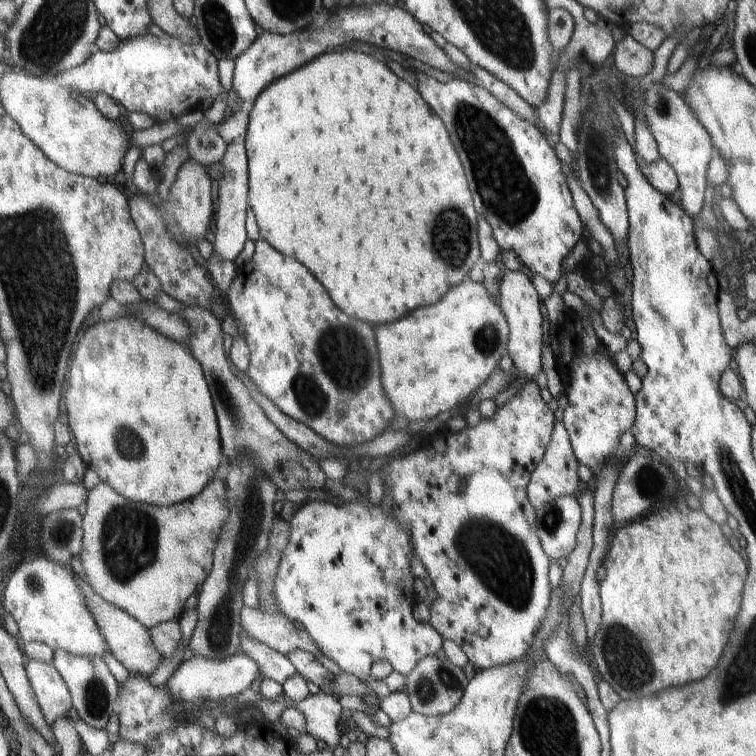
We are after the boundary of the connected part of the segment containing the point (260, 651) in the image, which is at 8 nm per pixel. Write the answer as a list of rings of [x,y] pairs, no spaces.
[[[240,626],[238,636],[240,637],[241,652],[258,664],[258,670],[263,677],[283,683],[297,673],[296,668],[292,666],[292,662],[287,656],[278,654],[276,650],[272,650],[266,644],[260,644],[260,642],[252,640],[250,636],[244,634],[242,626]]]

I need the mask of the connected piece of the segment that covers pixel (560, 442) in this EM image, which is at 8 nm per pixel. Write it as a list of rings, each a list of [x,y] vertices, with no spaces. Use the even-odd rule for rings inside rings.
[[[554,420],[554,426],[550,438],[550,442],[546,447],[544,458],[540,464],[533,469],[530,482],[527,486],[527,497],[530,504],[534,506],[535,510],[542,508],[543,504],[558,498],[559,496],[575,495],[580,484],[578,476],[579,462],[574,456],[572,445],[569,441],[569,434],[564,424],[560,420]]]

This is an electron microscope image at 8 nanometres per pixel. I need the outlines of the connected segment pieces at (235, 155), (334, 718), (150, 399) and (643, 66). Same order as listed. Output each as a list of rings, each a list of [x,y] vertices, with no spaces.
[[[237,139],[227,144],[225,156],[220,160],[222,176],[218,180],[218,208],[214,212],[216,219],[216,240],[213,244],[213,252],[220,262],[232,262],[244,248],[246,242],[245,220],[248,208],[248,160],[245,150],[245,140]]]
[[[312,689],[310,696],[292,707],[297,708],[306,718],[305,731],[316,741],[325,742],[329,749],[335,749],[340,744],[344,733],[342,706],[339,699],[328,696],[320,690]]]
[[[128,315],[112,321],[99,320],[96,324],[90,326],[80,339],[77,350],[74,350],[74,358],[72,358],[70,364],[66,380],[66,408],[68,412],[67,426],[72,441],[87,468],[94,470],[99,475],[100,480],[104,484],[108,484],[114,492],[117,492],[126,500],[169,507],[198,496],[198,493],[202,492],[210,481],[220,476],[223,471],[223,454],[217,416],[208,383],[204,378],[204,371],[188,348],[166,338],[166,336],[162,336],[162,334],[158,334],[156,330],[146,326],[142,320]]]
[[[630,34],[614,44],[615,65],[627,78],[641,78],[653,68],[654,52],[639,44]]]

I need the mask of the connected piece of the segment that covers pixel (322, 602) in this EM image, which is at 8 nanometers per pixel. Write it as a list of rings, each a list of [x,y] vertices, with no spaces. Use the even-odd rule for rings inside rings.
[[[367,496],[358,502],[335,504],[314,501],[302,504],[290,524],[288,546],[282,552],[280,566],[274,578],[274,600],[280,612],[304,628],[316,642],[320,652],[327,656],[341,672],[348,672],[366,682],[371,676],[372,664],[386,660],[393,670],[410,674],[424,656],[436,656],[443,638],[430,623],[419,622],[412,611],[418,602],[410,572],[414,548],[410,534],[398,524],[390,512],[374,506]]]

